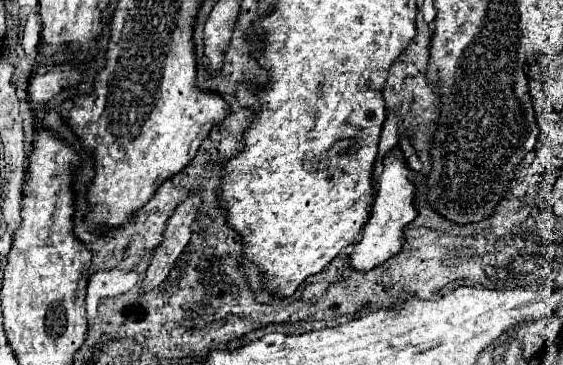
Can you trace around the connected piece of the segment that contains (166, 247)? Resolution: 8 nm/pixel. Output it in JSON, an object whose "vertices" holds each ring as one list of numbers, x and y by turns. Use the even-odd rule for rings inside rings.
{"vertices":[[189,194,187,200,181,206,177,206,175,214,167,222,163,242,153,252,153,258,151,258,151,264,149,264,145,282,143,282,143,290,147,290,147,292,153,290,155,286,159,286,163,282,163,278,169,276,179,254,183,252,183,248,187,246,187,242,191,238,191,224,195,220,197,206,199,206,197,194]]}

